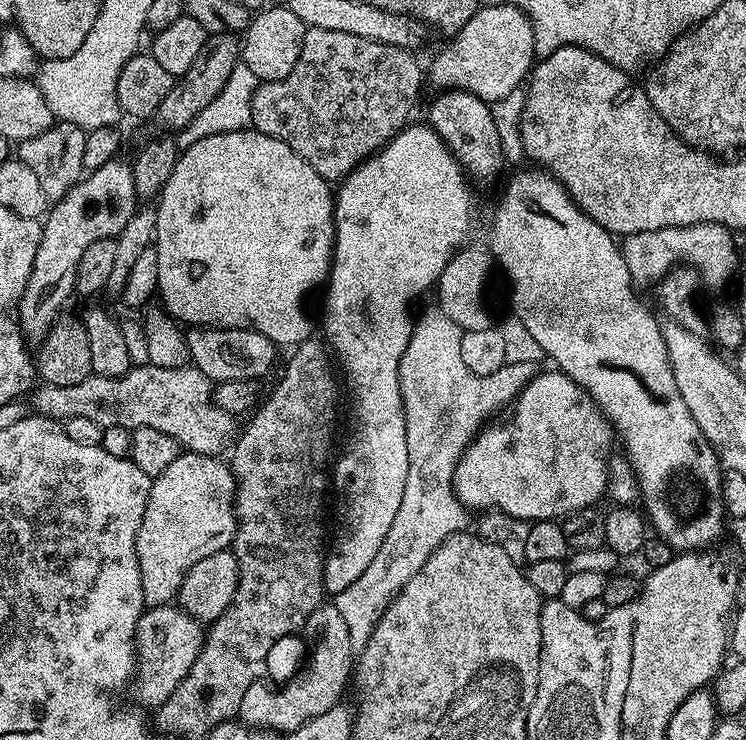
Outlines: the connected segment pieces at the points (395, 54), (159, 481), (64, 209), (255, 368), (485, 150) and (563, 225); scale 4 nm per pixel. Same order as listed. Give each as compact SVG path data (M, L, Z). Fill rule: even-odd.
M308 28L302 42L302 54L298 54L298 62L294 66L294 70L290 70L290 74L286 74L286 78L281 80L266 80L257 83L252 103L251 127L257 132L286 142L286 146L290 146L290 150L294 150L294 154L306 158L306 162L310 162L310 166L314 166L314 170L318 170L318 174L322 174L324 180L342 182L362 161L369 160L373 154L379 152L385 144L388 144L399 134L401 128L409 123L410 117L408 115L412 112L412 103L420 96L420 80L422 84L422 64L420 68L419 62L412 56L415 55L407 48L372 42L370 38L360 38L358 34L342 34L342 30Z
M184 450L167 470L151 477L146 514L136 535L145 605L175 601L190 566L206 554L225 551L236 537L236 478L222 461L220 456Z
M117 158L106 162L106 166L98 170L88 172L62 199L47 209L40 229L38 254L34 254L30 282L26 282L18 309L20 330L29 341L43 340L65 311L64 303L73 299L78 262L85 250L94 242L116 237L122 226L130 222L137 207L132 165L127 159Z
M198 328L187 329L188 354L191 363L200 369L206 378L222 382L260 380L276 364L278 345L253 328Z
M440 90L435 95L428 104L427 123L442 137L444 147L450 149L452 157L473 181L494 179L504 164L504 144L492 113L493 105L473 92Z
M532 170L536 172L516 172L508 180L508 185L504 188L504 193L500 196L500 201L496 204L496 209L492 212L492 229L488 232L487 247L490 249L495 263L504 271L504 276L508 279L508 288L512 291L511 315L517 316L530 330L531 336L538 341L538 346L542 346L545 357L553 360L555 367L559 371L565 372L570 379L582 390L591 396L592 400L602 410L604 417L612 423L612 431L624 443L626 462L632 468L636 476L636 484L640 488L639 503L642 511L650 525L651 531L659 539L664 540L677 553L689 550L704 550L712 544L724 532L724 486L722 483L722 465L716 451L710 446L710 442L698 430L698 422L694 422L694 414L690 414L686 402L682 402L682 394L678 394L678 382L674 382L674 370L670 366L670 358L666 354L666 342L662 338L660 329L661 321L656 320L657 313L647 308L642 301L636 297L637 289L630 278L630 270L624 268L624 254L621 245L613 238L612 234L606 231L598 222L591 220L588 215L579 208L564 189L563 184L559 184L550 173L543 170Z

